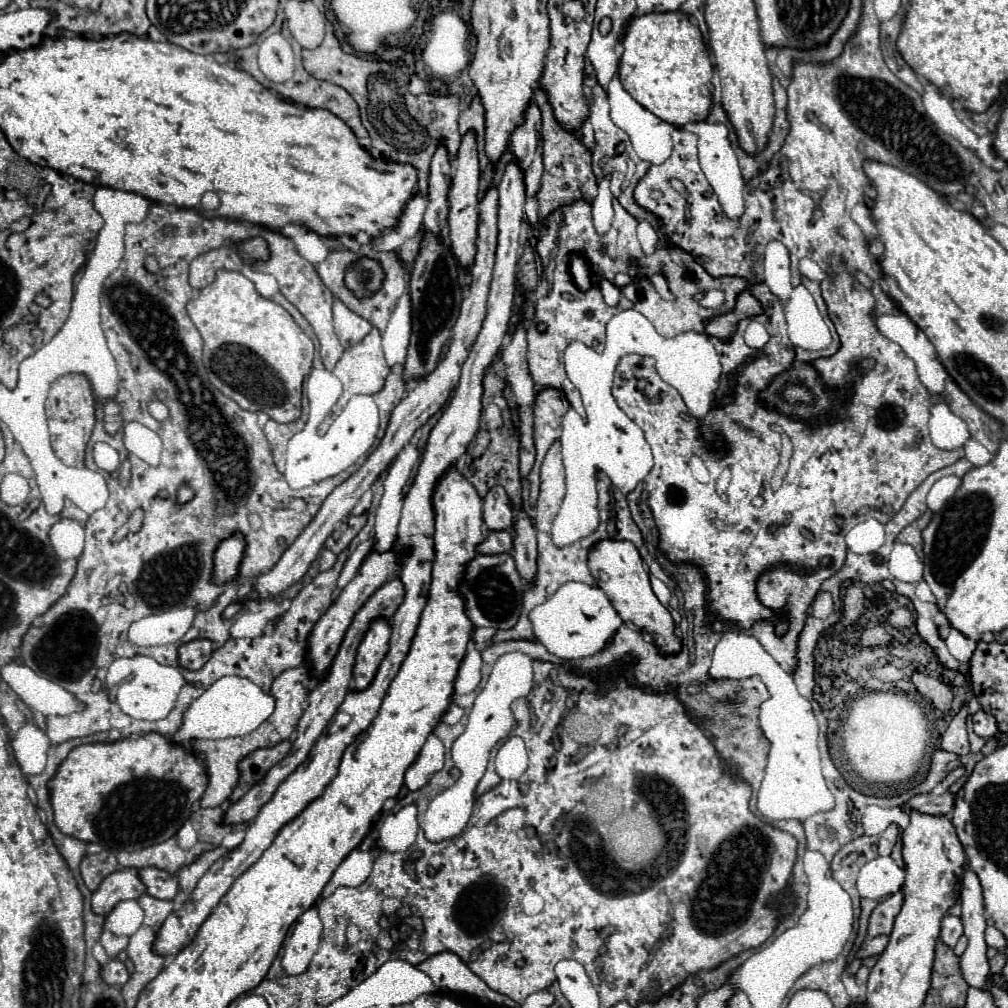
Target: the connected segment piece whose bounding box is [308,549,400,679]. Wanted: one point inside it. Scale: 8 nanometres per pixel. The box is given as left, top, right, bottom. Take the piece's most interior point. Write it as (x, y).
(377, 566)

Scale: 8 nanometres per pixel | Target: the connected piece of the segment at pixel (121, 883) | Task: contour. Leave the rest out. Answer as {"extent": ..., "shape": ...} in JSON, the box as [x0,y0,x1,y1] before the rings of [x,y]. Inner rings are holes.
{"extent":[92,869,146,915],"shape":[[[118,869],[116,873],[110,873],[92,893],[92,911],[96,915],[106,915],[116,903],[144,895],[146,889],[136,873],[136,869]]]}

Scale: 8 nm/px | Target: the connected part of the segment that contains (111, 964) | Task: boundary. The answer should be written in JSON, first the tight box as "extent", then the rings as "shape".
{"extent":[100,959,130,987],"shape":[[[110,959],[106,965],[102,965],[100,975],[102,975],[104,983],[108,983],[108,985],[120,985],[120,987],[130,977],[128,971],[126,971],[126,965],[122,961],[118,961],[118,959]]]}

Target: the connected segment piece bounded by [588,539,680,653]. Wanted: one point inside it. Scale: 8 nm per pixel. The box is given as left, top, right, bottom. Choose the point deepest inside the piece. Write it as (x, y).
(616, 566)

